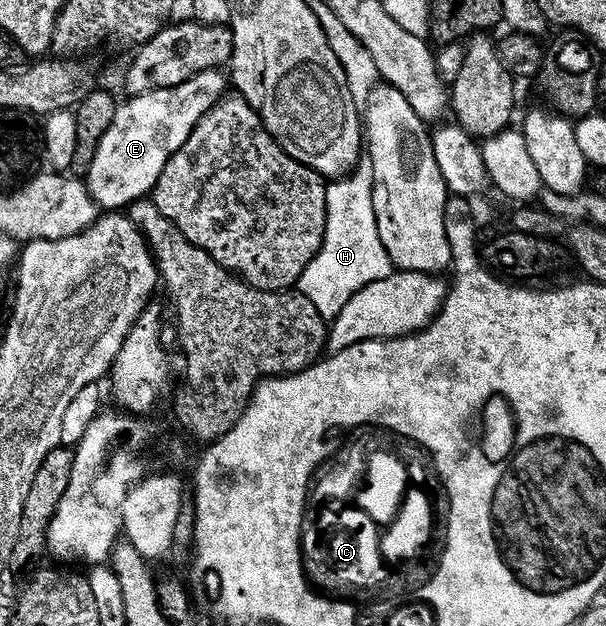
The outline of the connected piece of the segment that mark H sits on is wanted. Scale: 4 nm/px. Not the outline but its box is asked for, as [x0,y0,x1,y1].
[297,162,393,318]

